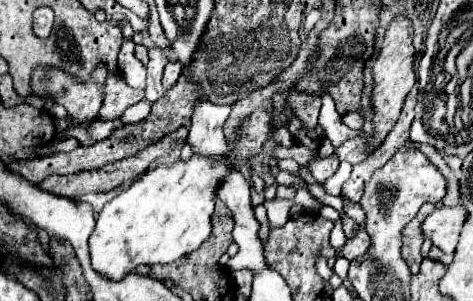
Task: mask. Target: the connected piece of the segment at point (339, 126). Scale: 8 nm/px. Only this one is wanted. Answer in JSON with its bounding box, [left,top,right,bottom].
[319,91,363,147]

